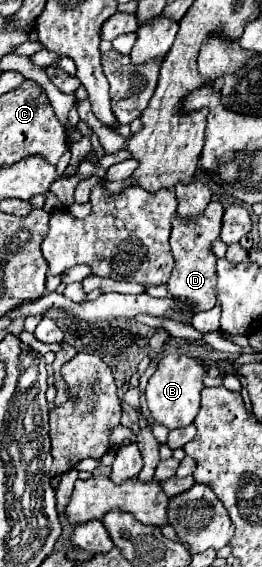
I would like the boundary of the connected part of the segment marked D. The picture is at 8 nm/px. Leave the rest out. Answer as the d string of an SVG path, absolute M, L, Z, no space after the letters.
M212 200L204 212L192 220L192 224L184 224L180 216L172 216L172 232L170 232L170 248L174 254L174 270L168 280L168 290L172 296L178 296L182 302L192 306L194 312L204 312L216 306L216 256L210 246L220 238L224 206L218 200Z

